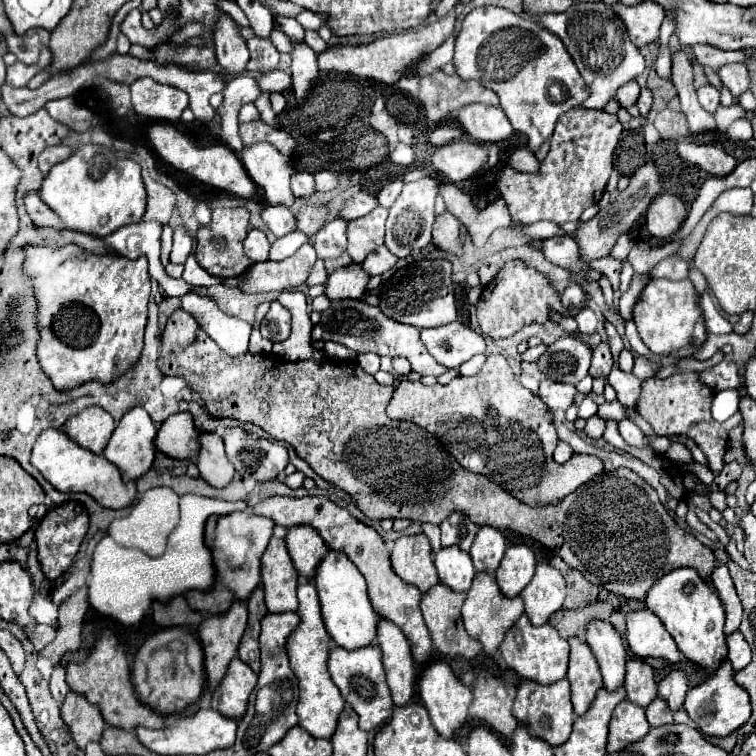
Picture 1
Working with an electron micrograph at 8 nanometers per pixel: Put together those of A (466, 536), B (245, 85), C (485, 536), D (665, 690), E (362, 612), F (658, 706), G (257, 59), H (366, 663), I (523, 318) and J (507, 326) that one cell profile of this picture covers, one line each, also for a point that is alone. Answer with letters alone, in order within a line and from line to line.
A
B
C
D
E
F
G
H
I J

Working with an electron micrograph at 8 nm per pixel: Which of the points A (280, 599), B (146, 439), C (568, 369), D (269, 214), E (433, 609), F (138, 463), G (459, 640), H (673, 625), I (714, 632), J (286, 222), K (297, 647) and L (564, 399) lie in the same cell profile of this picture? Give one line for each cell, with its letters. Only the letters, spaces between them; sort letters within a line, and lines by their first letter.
A
B F
C
D J
E G
H I
K
L

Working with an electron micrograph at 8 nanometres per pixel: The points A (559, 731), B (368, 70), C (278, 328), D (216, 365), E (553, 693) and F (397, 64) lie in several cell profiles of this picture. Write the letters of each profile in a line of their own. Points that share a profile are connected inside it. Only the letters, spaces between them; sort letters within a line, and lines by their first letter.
A E
B F
C
D

